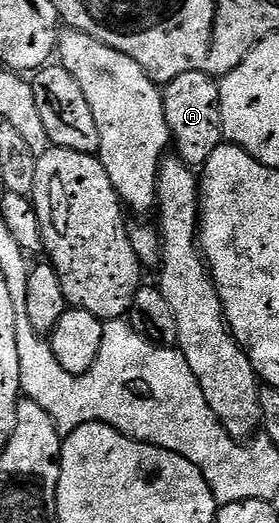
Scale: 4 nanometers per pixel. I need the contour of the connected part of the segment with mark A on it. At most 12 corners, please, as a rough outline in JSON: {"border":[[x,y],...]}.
{"border":[[219,81],[166,82],[174,152],[202,167],[224,144]]}

